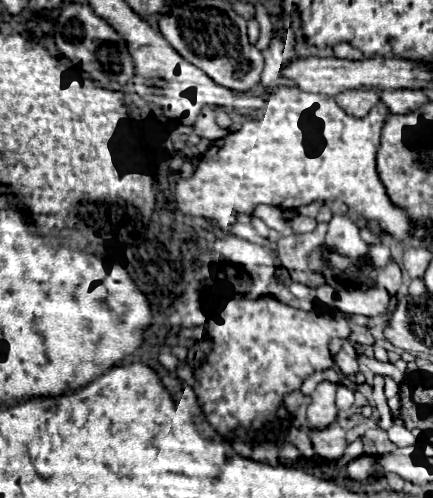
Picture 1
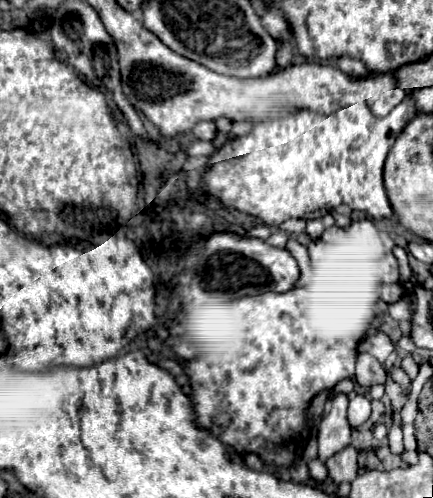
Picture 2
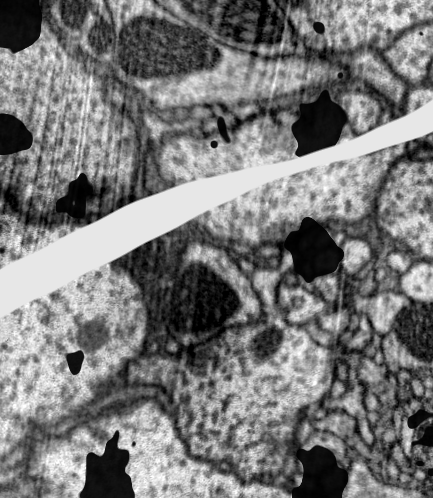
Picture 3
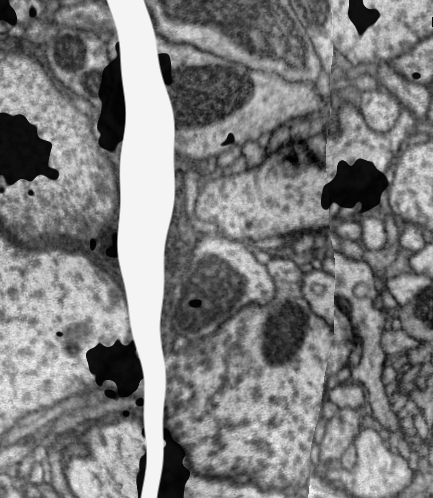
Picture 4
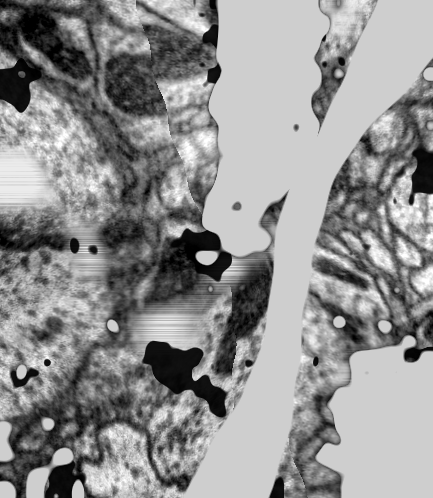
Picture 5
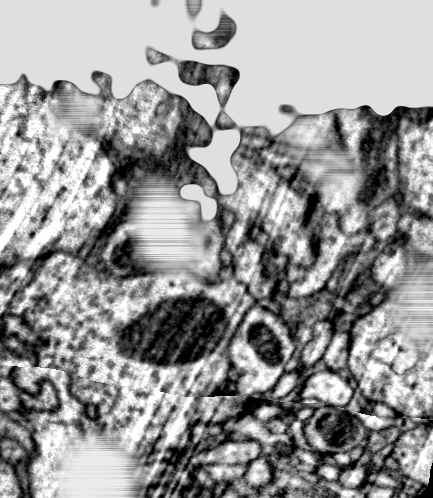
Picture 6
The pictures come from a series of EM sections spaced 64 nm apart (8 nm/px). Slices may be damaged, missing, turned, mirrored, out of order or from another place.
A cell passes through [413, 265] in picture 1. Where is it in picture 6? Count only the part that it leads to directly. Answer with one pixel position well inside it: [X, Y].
[336, 356]

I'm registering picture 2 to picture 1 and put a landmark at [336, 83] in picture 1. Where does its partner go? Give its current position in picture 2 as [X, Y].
[332, 98]

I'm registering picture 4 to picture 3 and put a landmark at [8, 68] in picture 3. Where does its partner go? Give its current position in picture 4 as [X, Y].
[0, 101]

